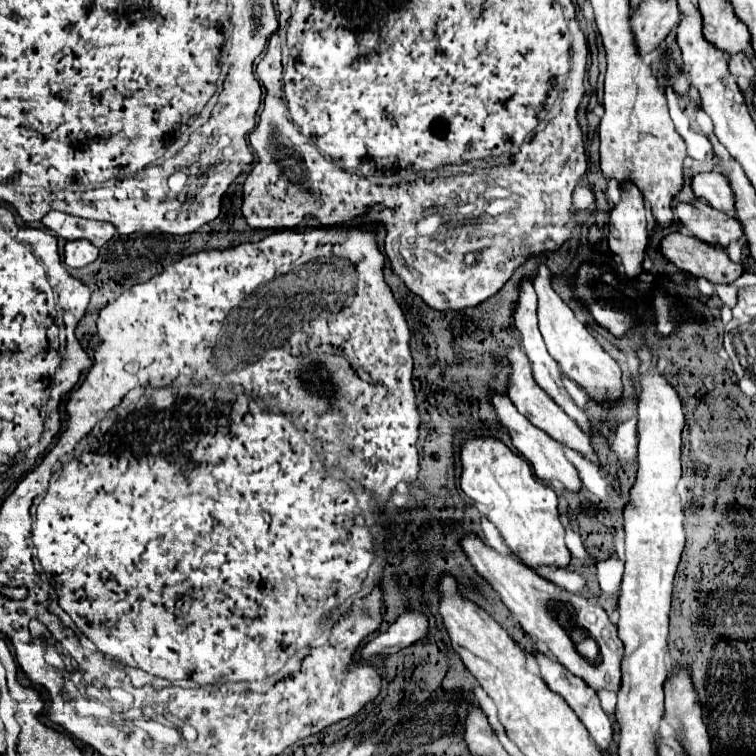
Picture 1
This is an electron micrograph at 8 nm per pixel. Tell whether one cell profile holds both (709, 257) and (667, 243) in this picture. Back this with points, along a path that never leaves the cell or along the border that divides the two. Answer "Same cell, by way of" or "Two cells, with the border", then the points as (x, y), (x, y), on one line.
Same cell, by way of (692, 251)

